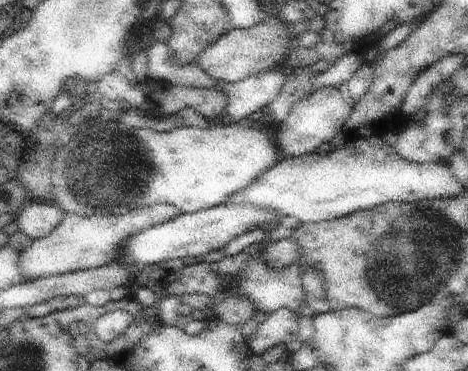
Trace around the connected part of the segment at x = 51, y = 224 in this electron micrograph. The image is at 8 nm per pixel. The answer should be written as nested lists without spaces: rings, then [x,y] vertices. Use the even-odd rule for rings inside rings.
[[[30,199],[26,207],[16,215],[16,225],[20,233],[30,237],[32,241],[38,241],[54,233],[54,229],[58,229],[62,219],[64,219],[64,213],[58,205],[48,205],[48,203]]]

